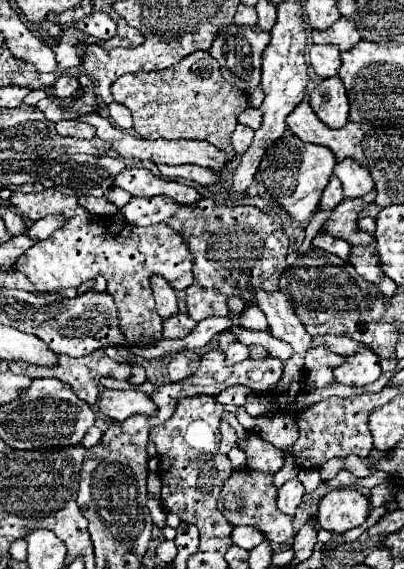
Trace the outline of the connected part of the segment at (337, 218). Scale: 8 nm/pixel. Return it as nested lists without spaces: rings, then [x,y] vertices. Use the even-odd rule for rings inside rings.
[[[373,189],[373,191],[369,191],[369,193],[367,193],[365,197],[361,197],[361,199],[343,199],[343,201],[335,207],[333,217],[325,223],[327,233],[345,239],[345,241],[351,243],[351,245],[375,247],[375,237],[369,235],[369,233],[357,231],[357,225],[355,225],[357,213],[363,211],[367,205],[371,205],[371,203],[375,201],[375,195],[377,195],[377,191]]]

